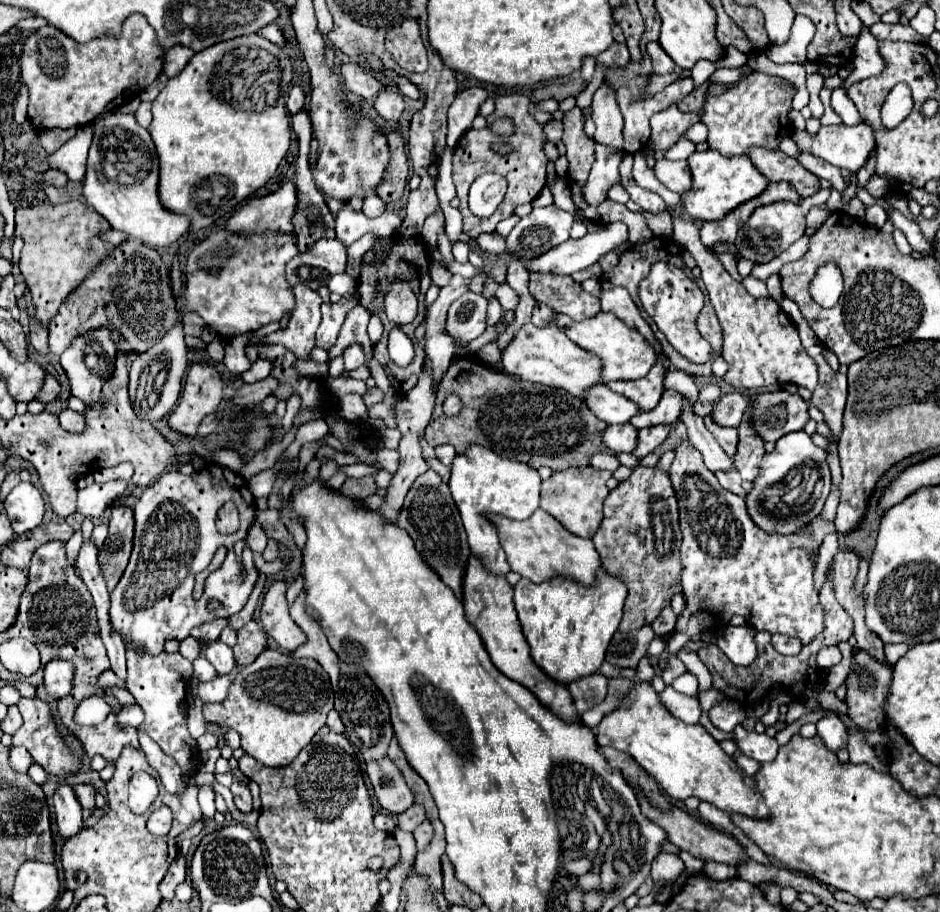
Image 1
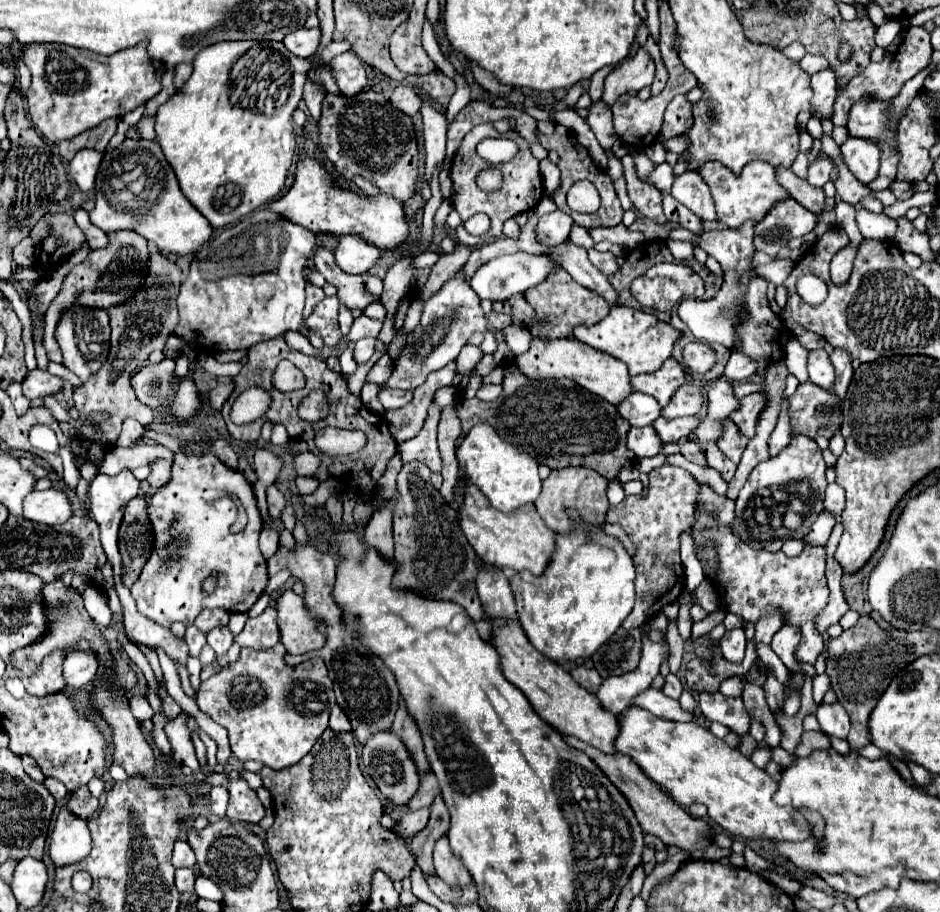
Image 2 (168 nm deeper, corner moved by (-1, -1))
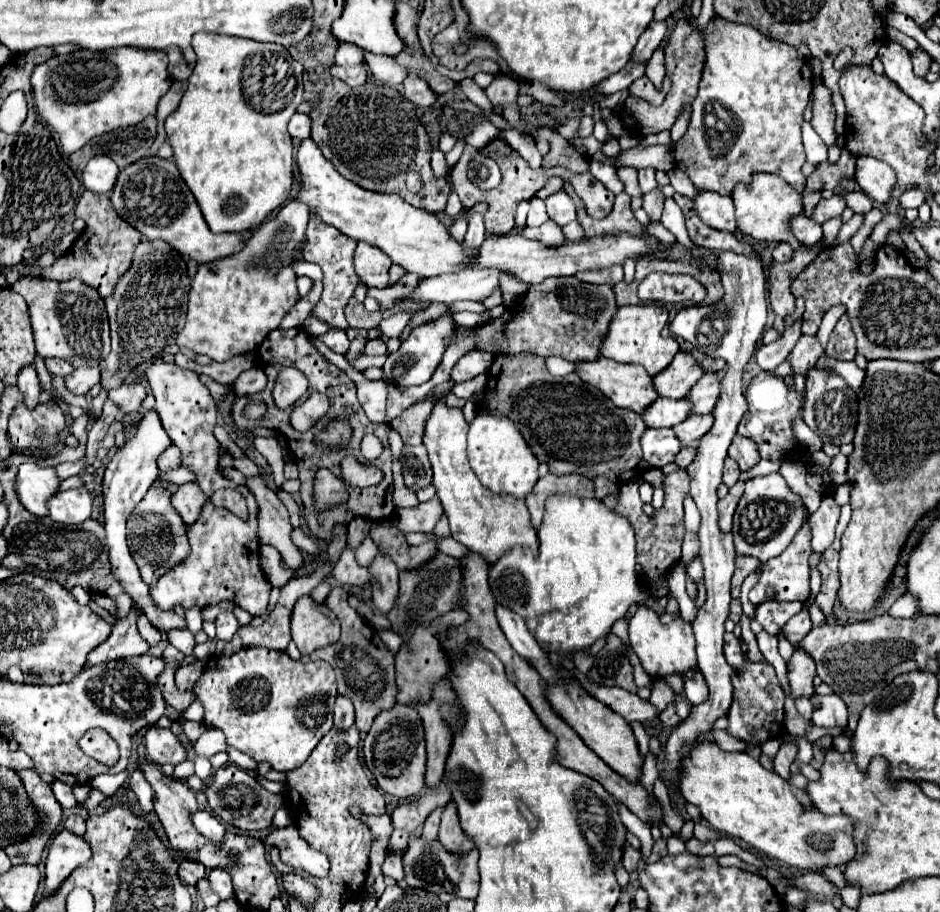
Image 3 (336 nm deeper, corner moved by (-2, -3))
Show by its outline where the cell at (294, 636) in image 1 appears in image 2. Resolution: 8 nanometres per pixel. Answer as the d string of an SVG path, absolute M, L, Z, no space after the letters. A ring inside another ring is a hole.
M286 590L278 600L278 626L282 644L290 654L306 654L318 650L326 642L324 622L308 614L304 598Z

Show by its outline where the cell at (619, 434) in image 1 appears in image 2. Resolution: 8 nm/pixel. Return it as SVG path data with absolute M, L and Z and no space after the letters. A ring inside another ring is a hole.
M652 426L644 428L630 428L628 438L626 438L628 448L638 456L638 458L652 458L662 452L662 442L660 436L654 432Z

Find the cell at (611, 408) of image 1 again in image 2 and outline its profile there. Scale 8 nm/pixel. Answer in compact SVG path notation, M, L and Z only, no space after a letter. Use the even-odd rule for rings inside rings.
M634 392L624 402L618 404L618 410L620 416L626 418L632 426L650 426L656 418L660 418L662 406L656 402L656 398Z

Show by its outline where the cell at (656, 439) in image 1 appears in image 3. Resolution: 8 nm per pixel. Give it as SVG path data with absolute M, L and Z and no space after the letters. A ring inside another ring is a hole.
M691 414L687 420L679 422L673 426L673 432L677 434L679 442L683 446L693 446L705 432L709 432L713 424L713 416L711 414Z

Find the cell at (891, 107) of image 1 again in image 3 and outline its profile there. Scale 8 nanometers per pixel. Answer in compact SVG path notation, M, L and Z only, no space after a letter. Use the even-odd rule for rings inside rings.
M859 156L855 168L855 182L871 200L885 204L891 200L891 188L895 186L893 168L889 168L877 158Z

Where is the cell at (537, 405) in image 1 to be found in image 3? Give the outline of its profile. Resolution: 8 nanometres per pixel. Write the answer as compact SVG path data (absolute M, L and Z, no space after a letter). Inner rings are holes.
M509 356L509 366L503 366L503 400L485 398L485 410L513 420L537 460L545 462L557 476L605 476L621 484L639 478L647 470L639 446L639 438L645 430L641 416L617 408L607 396L597 392L597 388L579 380L577 374L563 378L551 376L541 356Z

